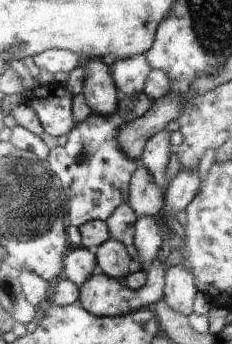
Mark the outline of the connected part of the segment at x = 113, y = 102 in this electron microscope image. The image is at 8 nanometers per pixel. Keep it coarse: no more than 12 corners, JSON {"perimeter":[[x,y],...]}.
{"perimeter":[[90,59],[84,94],[95,114],[118,111],[120,92],[112,67]]}

